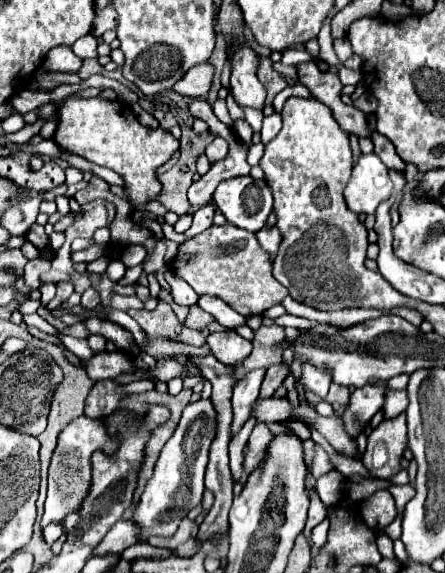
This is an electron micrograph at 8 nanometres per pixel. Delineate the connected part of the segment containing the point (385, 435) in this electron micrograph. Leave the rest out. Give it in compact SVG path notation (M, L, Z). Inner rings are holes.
M401 412L399 416L395 416L391 420L383 420L369 434L369 444L367 444L367 452L363 456L363 464L371 470L371 474L375 478L389 478L391 474L397 474L401 470L399 458L403 456L405 446L407 446L407 422L405 422L405 412ZM377 442L385 442L387 452L389 452L389 460L381 468L373 468L373 462L371 462L371 452Z

